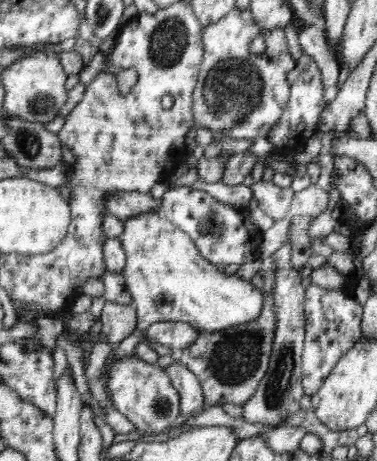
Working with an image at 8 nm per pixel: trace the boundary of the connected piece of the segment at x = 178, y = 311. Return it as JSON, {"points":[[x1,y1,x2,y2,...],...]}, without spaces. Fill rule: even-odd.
{"points":[[143,213,123,220,123,233,119,235,121,246,125,250,126,261,122,274,126,279,126,288,131,293,133,307,136,308,137,327,123,339,114,354,110,354,101,369,100,379,105,379,113,363,130,357,139,343,143,343,144,332,155,322,183,322,197,330,223,331,237,327,241,323,250,323,261,317,263,292,255,288,250,281,240,278,237,273,225,274,223,269,201,256,194,241,173,222,161,213]]}

